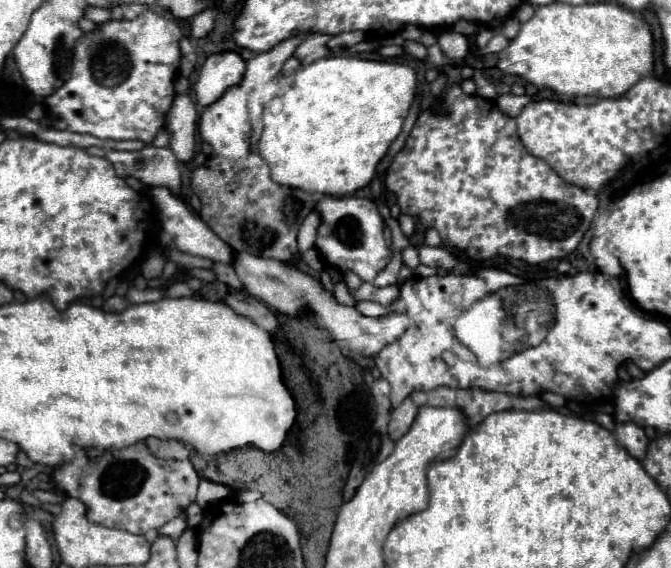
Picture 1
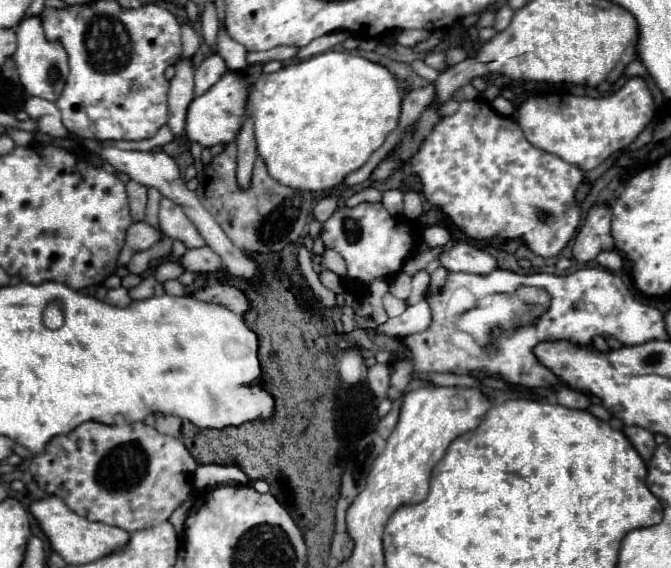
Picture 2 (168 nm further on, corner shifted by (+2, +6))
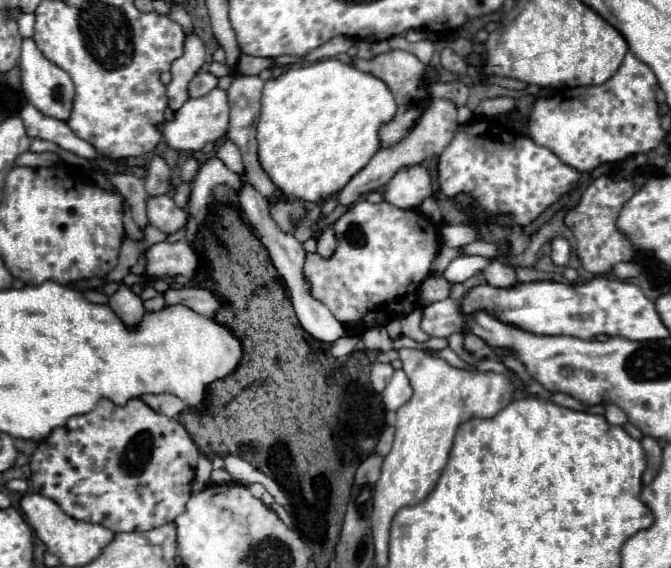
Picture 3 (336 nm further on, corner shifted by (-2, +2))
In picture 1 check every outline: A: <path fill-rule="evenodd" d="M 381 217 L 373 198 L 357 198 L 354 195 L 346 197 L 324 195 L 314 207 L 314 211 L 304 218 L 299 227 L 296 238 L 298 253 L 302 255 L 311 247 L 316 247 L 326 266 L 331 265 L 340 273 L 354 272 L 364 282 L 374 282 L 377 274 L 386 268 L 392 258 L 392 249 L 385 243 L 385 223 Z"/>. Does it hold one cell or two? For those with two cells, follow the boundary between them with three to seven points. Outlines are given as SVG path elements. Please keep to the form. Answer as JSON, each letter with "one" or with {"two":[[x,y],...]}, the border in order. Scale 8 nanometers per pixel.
{"A":{"two":[[314,211],[319,215],[314,246]]}}

